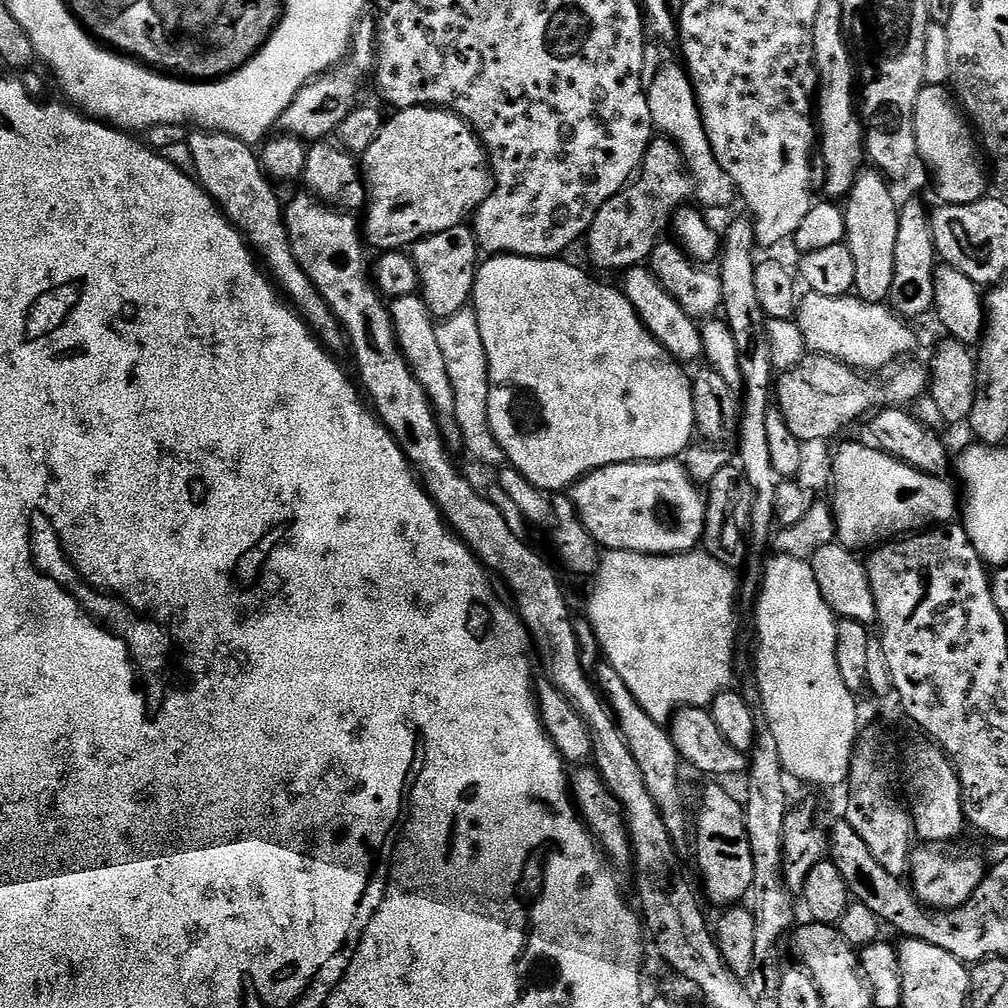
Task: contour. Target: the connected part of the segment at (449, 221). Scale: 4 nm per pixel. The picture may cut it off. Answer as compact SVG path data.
M405 108L397 111L393 116L396 117L389 124L387 121L381 127L378 138L374 138L371 146L362 153L362 175L364 178L364 187L368 190L368 202L366 205L368 221L363 221L362 232L366 237L367 247L369 249L377 248L377 253L380 254L408 250L430 236L440 236L451 228L461 227L467 221L464 219L467 216L469 219L470 214L475 213L476 209L484 203L484 199L491 192L494 183L490 171L488 153L485 152L483 144L480 143L480 139L476 137L476 133L472 131L471 126L461 116L456 115L455 112L449 112L443 108Z

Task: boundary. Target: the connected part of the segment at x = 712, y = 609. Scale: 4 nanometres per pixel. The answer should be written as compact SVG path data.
M703 550L681 552L678 556L647 556L641 552L605 551L600 557L600 568L594 577L596 589L588 600L586 620L591 624L600 645L603 659L626 682L630 694L638 700L638 706L646 710L646 714L662 725L667 725L681 708L708 708L715 696L729 691L732 684L732 663L736 660L736 596L738 600L737 573L724 564L718 563L714 557Z

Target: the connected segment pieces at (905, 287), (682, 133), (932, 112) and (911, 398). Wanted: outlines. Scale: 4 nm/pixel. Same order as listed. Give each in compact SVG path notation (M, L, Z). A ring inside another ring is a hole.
M920 200L903 201L898 222L898 239L894 242L894 286L890 297L891 307L897 316L905 321L913 322L934 308L934 282L938 257L929 209L924 209Z
M665 63L652 86L646 90L653 127L673 141L682 154L688 173L692 176L695 199L697 201L700 199L699 203L705 209L728 208L732 203L737 203L736 187L730 176L718 166L718 160L714 158L714 150L710 146L710 138L706 138L706 126L702 122L696 92L692 88L692 80L687 74L687 69L679 63L676 64Z
M930 84L918 94L914 130L917 157L932 171L936 179L936 192L944 204L973 204L985 199L988 180L990 184L985 157L978 147L977 137L969 121L945 85Z
M816 354L775 381L774 400L786 418L786 426L790 426L790 434L794 434L801 444L815 440L832 442L843 428L850 427L855 420L863 421L873 410L915 405L929 391L929 369L925 365L923 368L920 364L906 363L889 367L883 373L884 380L867 380L867 375L828 356Z

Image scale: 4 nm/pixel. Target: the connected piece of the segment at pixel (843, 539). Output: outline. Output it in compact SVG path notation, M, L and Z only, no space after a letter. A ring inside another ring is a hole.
M844 444L836 448L831 481L836 488L835 539L849 552L859 553L860 548L871 549L877 541L888 542L905 534L951 525L958 516L958 492L938 477L919 472L875 446Z

